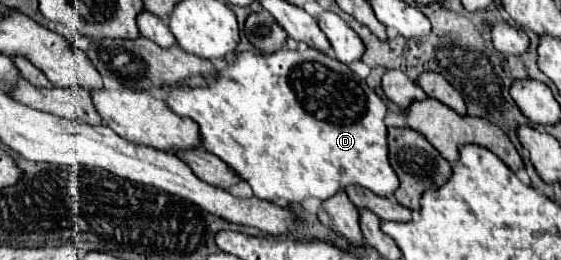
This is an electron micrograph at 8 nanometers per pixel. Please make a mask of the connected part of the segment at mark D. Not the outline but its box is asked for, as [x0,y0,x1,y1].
[166,49,398,209]

